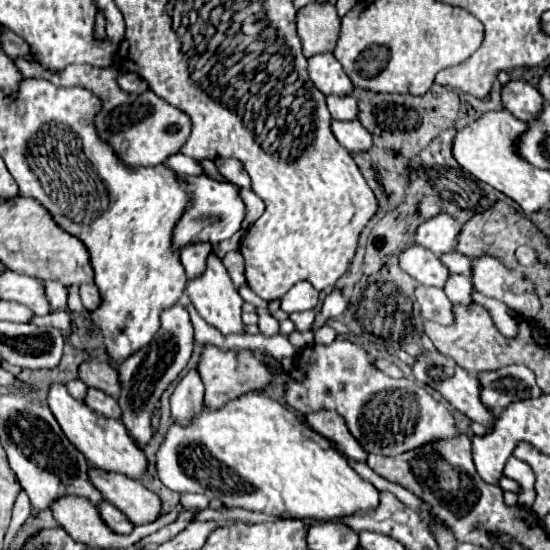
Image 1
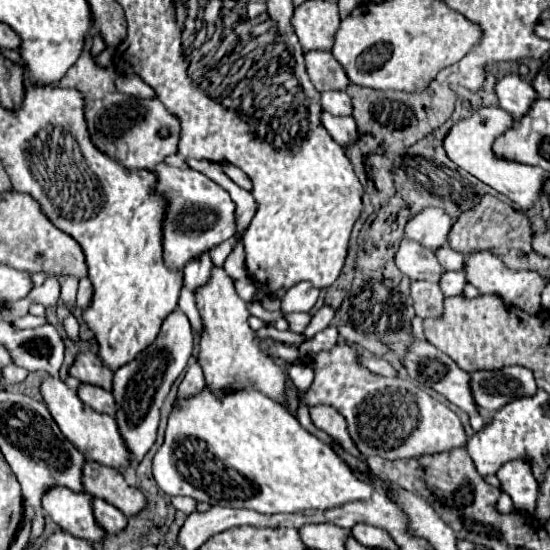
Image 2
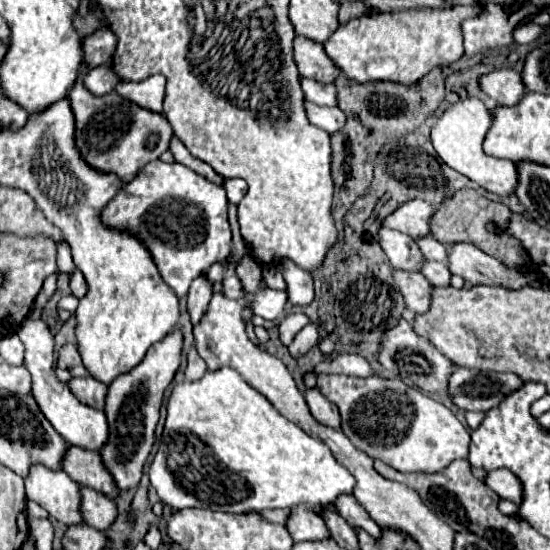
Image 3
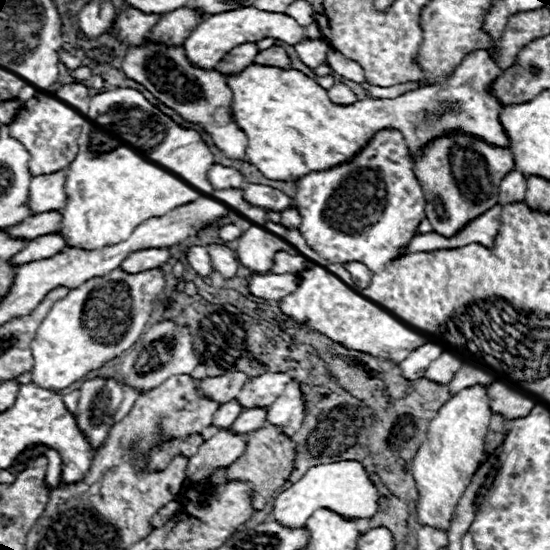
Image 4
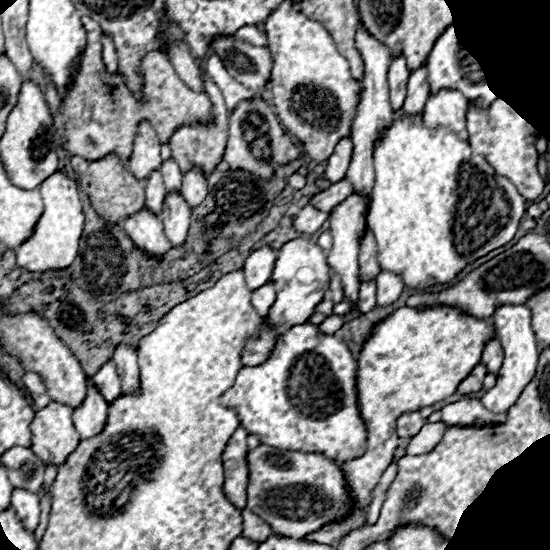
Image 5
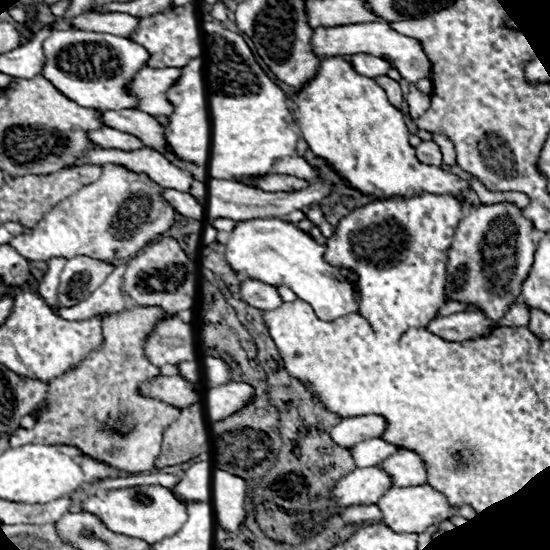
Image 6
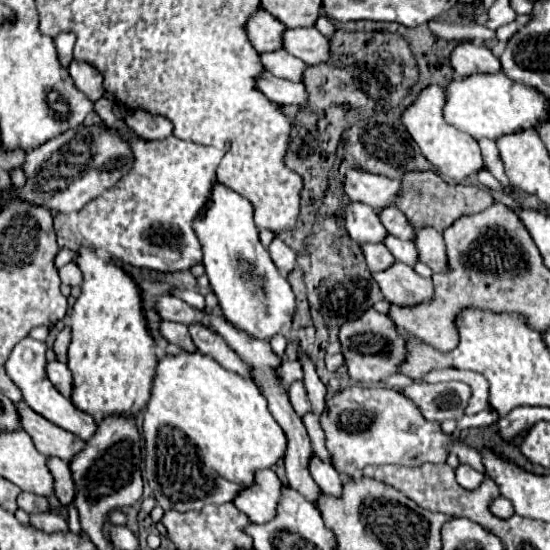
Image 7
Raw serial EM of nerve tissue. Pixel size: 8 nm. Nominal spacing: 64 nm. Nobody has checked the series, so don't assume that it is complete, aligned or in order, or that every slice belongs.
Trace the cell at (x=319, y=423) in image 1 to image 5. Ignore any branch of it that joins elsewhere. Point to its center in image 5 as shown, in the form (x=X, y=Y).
(x=337, y=163)

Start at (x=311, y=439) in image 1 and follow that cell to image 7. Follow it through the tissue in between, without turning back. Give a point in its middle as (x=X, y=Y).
(x=206, y=431)

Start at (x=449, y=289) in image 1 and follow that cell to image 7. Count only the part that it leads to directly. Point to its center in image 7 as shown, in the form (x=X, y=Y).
(x=404, y=251)

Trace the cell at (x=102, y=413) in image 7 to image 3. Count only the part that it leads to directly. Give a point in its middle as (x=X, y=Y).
(x=129, y=309)

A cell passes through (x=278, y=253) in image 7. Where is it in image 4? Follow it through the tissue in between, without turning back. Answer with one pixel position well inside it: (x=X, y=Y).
(x=271, y=287)

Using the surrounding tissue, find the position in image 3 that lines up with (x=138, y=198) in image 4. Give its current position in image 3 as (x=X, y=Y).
(x=268, y=433)

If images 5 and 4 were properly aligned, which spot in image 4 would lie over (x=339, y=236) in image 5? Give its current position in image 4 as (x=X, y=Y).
(x=217, y=225)

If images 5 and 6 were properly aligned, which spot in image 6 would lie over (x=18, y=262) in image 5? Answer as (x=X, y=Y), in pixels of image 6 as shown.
(x=227, y=531)

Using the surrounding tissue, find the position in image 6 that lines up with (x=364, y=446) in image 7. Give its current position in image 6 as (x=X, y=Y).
(x=115, y=190)

